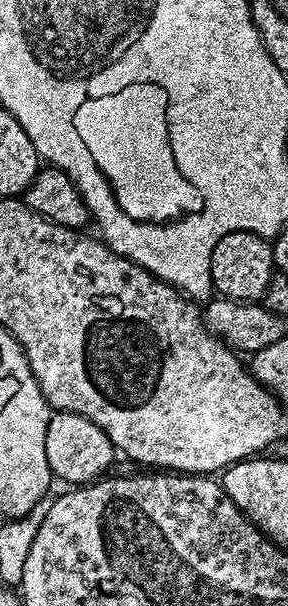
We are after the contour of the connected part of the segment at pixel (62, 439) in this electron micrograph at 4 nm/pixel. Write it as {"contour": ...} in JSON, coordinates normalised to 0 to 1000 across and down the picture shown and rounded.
{"contour":[[[188,678],[177,683],[153,741],[167,748],[177,785],[191,792],[219,790],[229,800],[295,800],[358,789],[403,752],[389,728],[361,708],[347,708],[347,701],[306,695],[306,688],[278,682],[233,678]]]}

